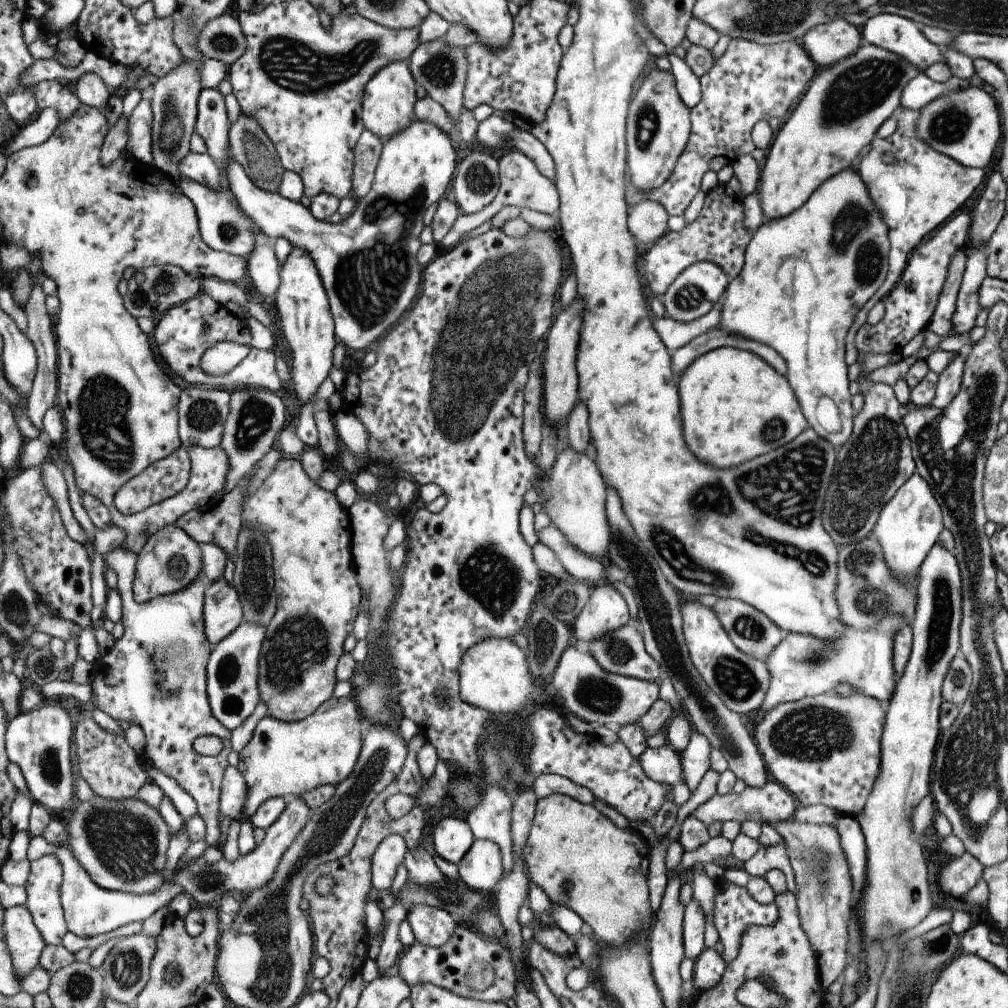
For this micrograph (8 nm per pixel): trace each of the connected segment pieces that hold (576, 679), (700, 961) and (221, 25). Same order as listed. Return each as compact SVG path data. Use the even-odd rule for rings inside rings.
M573 646L565 648L553 678L553 692L559 694L563 708L575 718L603 728L623 728L639 718L659 700L659 682L647 682L637 678L625 678L619 674L609 674L599 666L599 660L587 652L579 652Z
M705 948L705 950L701 952L701 956L695 960L691 986L693 986L697 992L715 988L715 984L721 980L723 972L725 972L725 966L727 966L727 964L721 960L721 956L719 956L713 948Z
M223 14L201 28L197 46L205 60L221 60L227 66L235 66L247 54L247 32L243 32L239 18Z

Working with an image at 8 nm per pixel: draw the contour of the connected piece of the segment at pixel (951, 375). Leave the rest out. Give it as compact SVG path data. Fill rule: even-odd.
M955 356L945 370L939 374L939 382L935 386L935 394L933 400L929 404L929 408L937 408L943 410L945 406L951 404L953 398L959 396L959 386L961 386L961 376L963 376L963 358Z

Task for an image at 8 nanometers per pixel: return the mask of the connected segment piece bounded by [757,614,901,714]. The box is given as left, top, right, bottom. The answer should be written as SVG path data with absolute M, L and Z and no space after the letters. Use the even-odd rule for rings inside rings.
M893 614L879 620L871 630L851 630L847 628L833 642L819 642L811 636L785 634L785 638L773 648L769 658L763 662L769 672L767 692L757 712L767 714L779 704L797 702L803 698L813 698L829 694L837 684L855 688L857 694L875 698L877 702L889 702L895 690L895 672L893 672L893 638L895 630L901 626L901 620Z

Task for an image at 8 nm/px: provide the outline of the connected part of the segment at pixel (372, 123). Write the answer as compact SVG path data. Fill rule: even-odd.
M405 60L391 62L383 70L379 70L379 74L375 74L367 86L367 96L365 96L365 106L363 106L365 128L369 132L377 134L379 138L383 138L383 142L387 142L389 138L395 138L395 134L403 132L411 122L415 122L415 104L419 102L417 88L419 88L419 84L415 82L411 64Z

